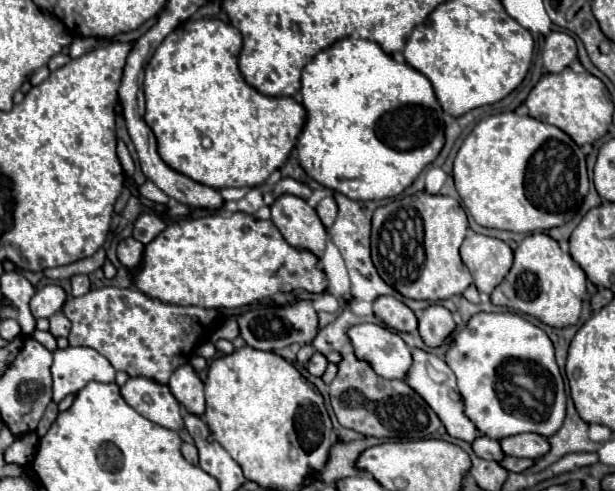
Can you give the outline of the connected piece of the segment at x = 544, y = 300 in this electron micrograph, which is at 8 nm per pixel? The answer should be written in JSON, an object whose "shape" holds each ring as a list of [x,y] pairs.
{"shape":[[[535,232],[517,246],[515,262],[505,280],[493,290],[491,302],[529,314],[547,326],[565,328],[577,324],[583,308],[586,286],[587,276],[583,268],[571,258],[571,254],[563,252],[551,236]]]}

